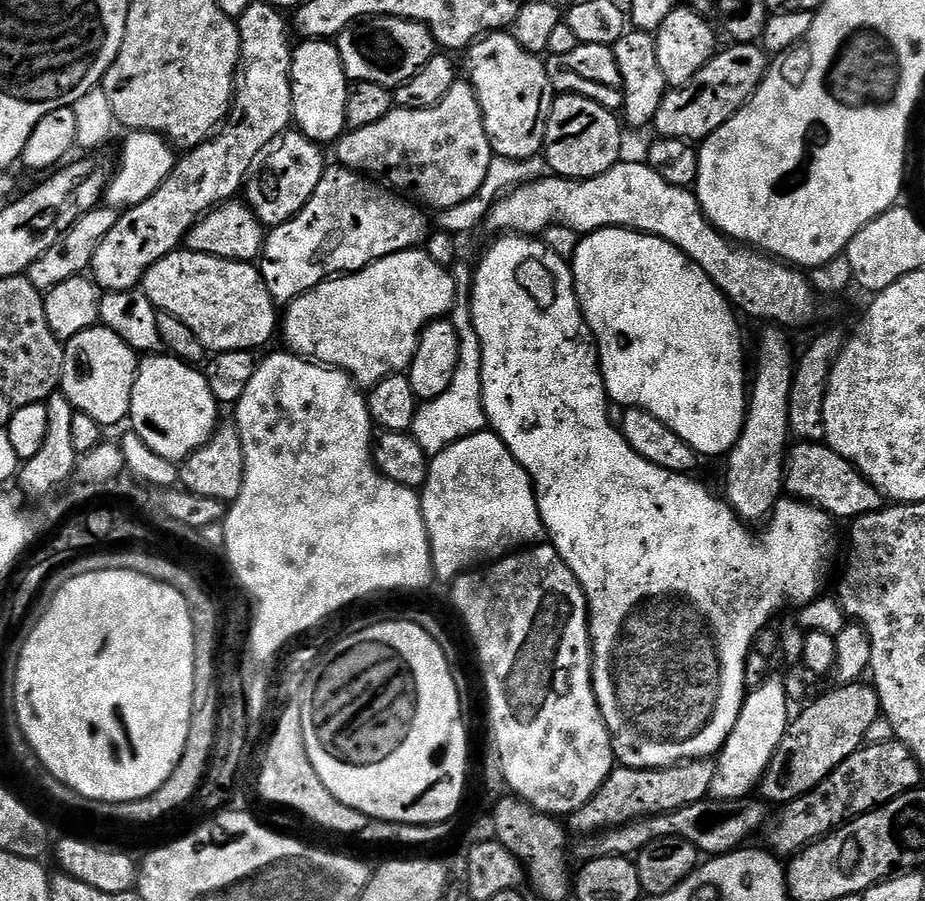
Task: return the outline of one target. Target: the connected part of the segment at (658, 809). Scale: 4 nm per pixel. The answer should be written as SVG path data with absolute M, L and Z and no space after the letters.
M715 759L690 760L674 764L671 768L626 768L613 767L606 782L593 794L577 812L571 813L571 831L580 832L581 837L605 828L617 828L619 824L629 824L642 816L657 816L663 812L676 812L691 804L705 799L712 791L714 782Z

